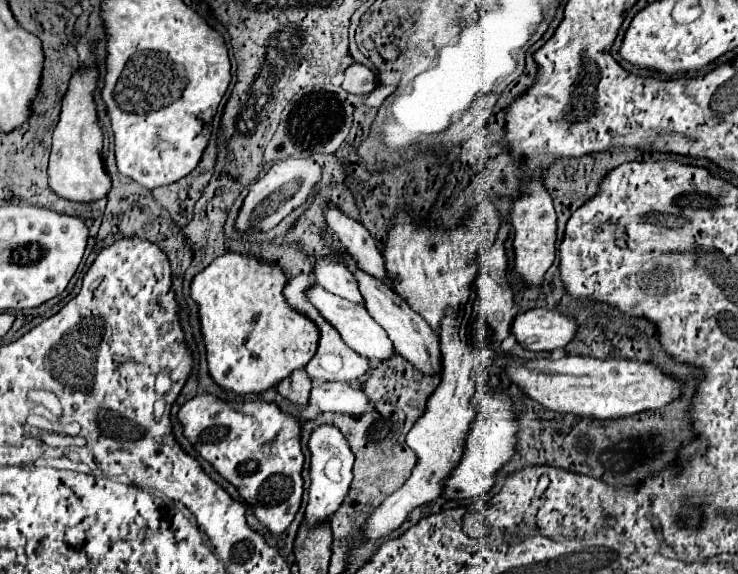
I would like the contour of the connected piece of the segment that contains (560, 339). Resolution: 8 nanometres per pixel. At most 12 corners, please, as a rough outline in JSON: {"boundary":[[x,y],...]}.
{"boundary":[[530,309],[512,321],[528,351],[564,347],[576,323],[558,311]]}

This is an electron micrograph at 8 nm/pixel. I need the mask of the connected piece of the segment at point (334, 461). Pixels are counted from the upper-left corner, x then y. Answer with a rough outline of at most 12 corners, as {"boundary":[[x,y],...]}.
{"boundary":[[334,423],[308,439],[308,523],[344,501],[354,455]]}

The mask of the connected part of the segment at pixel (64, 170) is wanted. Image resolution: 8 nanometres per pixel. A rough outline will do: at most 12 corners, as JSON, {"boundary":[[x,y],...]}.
{"boundary":[[96,63],[62,101],[50,189],[72,203],[110,191],[96,123]]}

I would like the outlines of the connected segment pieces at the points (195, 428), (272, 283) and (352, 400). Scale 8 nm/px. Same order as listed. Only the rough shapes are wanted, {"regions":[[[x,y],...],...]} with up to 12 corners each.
{"regions":[[[196,395],[184,437],[254,517],[284,533],[302,501],[300,421]],[[226,253],[190,285],[212,381],[260,395],[318,327],[286,275]],[[348,383],[312,387],[310,405],[320,411],[372,411],[360,389]]]}

